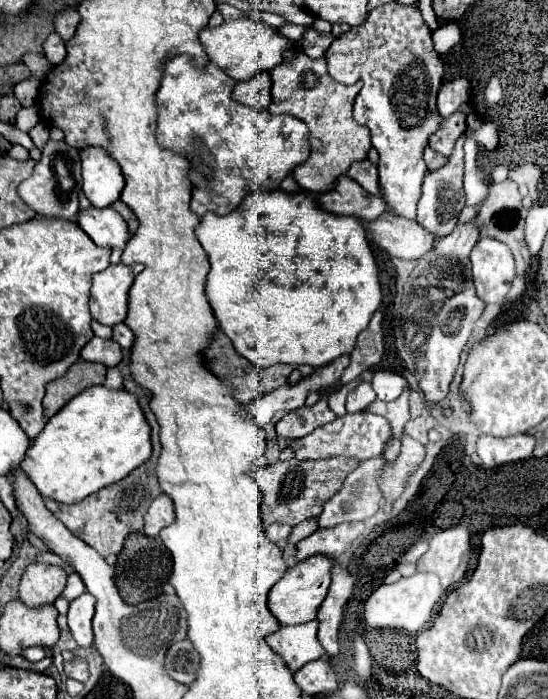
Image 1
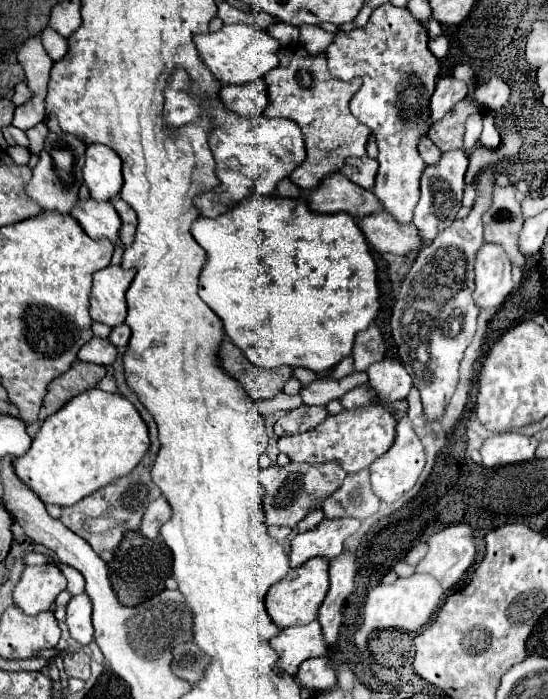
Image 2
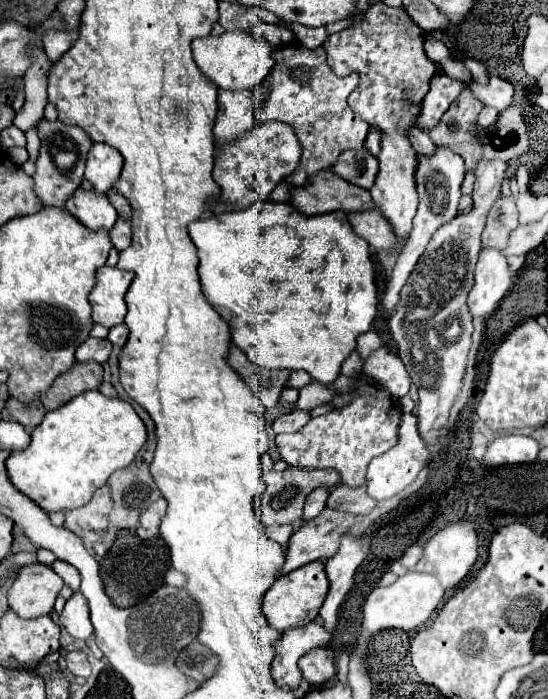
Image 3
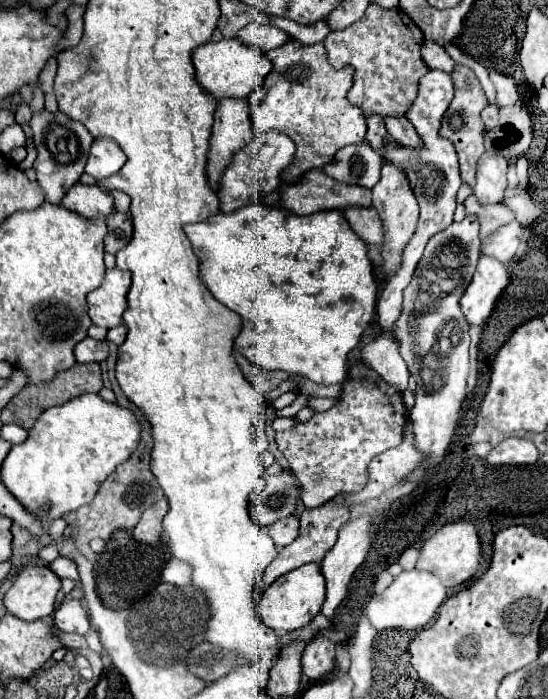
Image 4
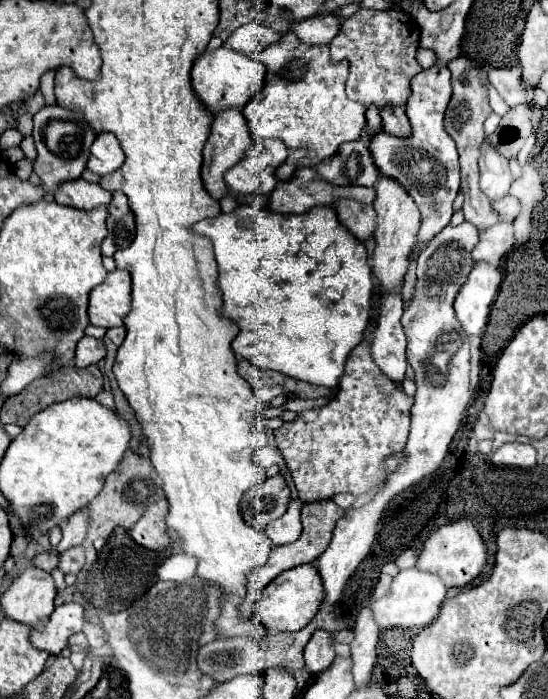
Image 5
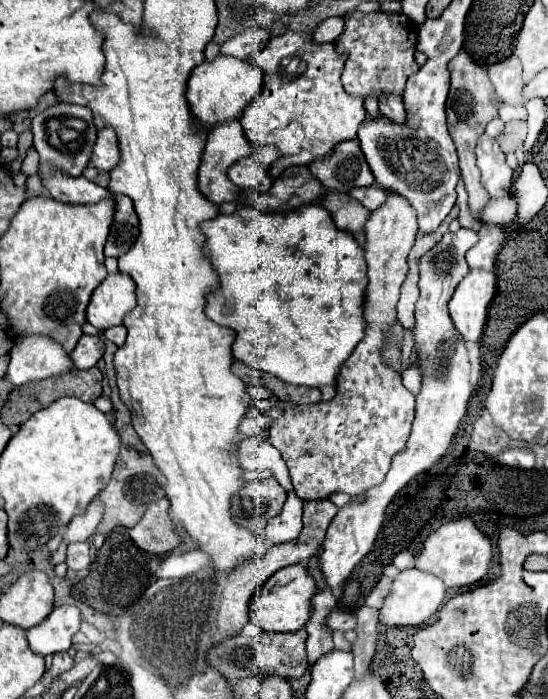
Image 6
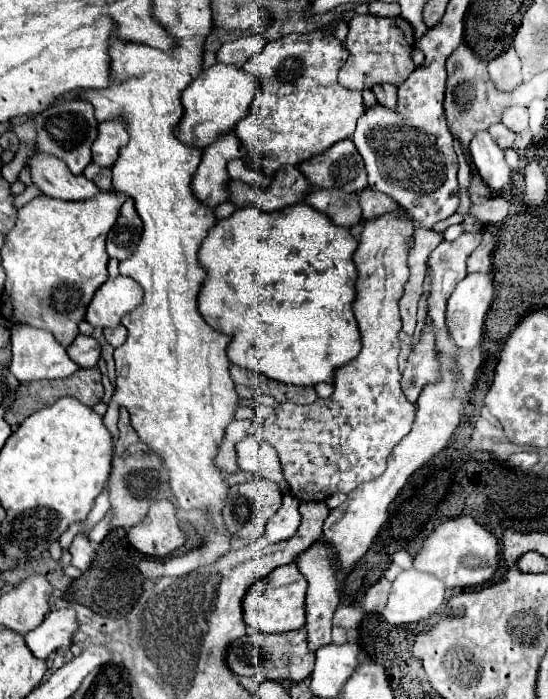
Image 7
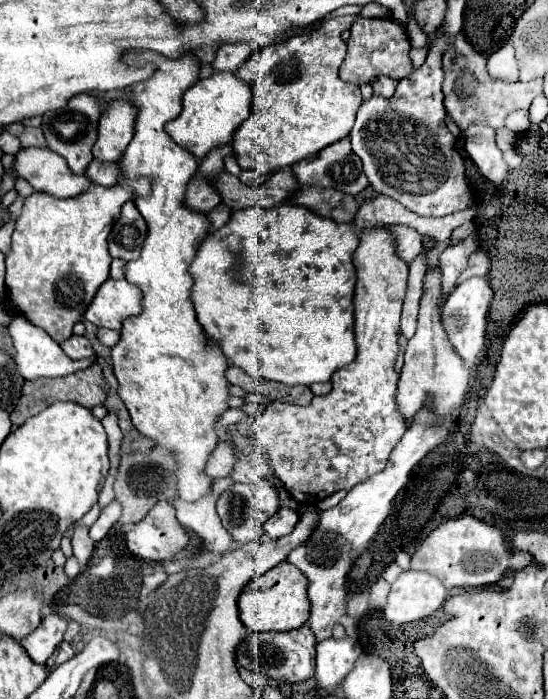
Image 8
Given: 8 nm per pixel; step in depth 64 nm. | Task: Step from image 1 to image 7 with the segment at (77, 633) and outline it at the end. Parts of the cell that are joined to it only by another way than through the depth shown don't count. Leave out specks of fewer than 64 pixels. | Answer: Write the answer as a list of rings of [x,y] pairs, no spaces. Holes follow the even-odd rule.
[[[62,608],[50,612],[44,622],[24,636],[30,652],[46,660],[54,650],[72,644],[72,632],[76,628],[76,612],[72,608]]]

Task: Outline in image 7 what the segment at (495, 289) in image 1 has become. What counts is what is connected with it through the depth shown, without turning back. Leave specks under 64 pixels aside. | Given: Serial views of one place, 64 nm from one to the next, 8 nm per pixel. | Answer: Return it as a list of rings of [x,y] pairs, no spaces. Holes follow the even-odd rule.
[[[468,274],[462,282],[458,282],[456,290],[448,298],[446,328],[448,328],[454,344],[460,350],[470,352],[482,342],[484,320],[486,320],[486,312],[492,304],[492,298],[494,298],[494,286],[492,286],[492,276],[490,274]]]

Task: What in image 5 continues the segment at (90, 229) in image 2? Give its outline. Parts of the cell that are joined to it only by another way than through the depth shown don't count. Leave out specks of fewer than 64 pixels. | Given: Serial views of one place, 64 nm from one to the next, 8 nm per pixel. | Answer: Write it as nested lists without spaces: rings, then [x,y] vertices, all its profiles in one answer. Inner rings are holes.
[[[78,178],[58,186],[58,190],[54,192],[54,198],[58,204],[64,204],[64,206],[92,210],[96,206],[110,204],[112,194],[104,190],[100,184],[92,184],[92,182],[86,182],[84,178]]]

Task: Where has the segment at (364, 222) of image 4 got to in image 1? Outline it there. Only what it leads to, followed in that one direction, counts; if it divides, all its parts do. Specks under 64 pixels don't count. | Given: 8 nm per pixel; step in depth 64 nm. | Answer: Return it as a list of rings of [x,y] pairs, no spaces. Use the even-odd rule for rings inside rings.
[[[384,212],[374,222],[368,222],[366,228],[370,230],[372,242],[396,258],[418,260],[434,246],[434,236],[428,230],[392,212]]]

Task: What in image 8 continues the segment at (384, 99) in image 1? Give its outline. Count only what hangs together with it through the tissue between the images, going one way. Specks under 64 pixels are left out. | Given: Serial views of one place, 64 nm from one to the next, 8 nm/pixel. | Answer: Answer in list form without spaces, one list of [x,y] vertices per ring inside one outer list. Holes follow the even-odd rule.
[[[358,18],[350,28],[348,52],[340,66],[340,78],[352,84],[368,84],[380,74],[390,76],[394,80],[402,80],[412,72],[412,62],[408,58],[408,52],[410,52],[410,42],[400,22],[388,18]],[[378,226],[378,228],[366,228],[362,232],[362,238],[360,238],[360,246],[354,254],[354,266],[356,266],[356,272],[358,272],[358,282],[356,282],[356,296],[354,296],[354,336],[356,336],[356,344],[358,344],[358,354],[356,354],[356,360],[344,368],[340,368],[334,376],[332,376],[332,390],[326,394],[326,396],[314,396],[312,402],[308,406],[294,406],[294,404],[284,404],[284,402],[270,402],[268,408],[252,422],[250,426],[250,434],[248,434],[248,440],[250,444],[262,454],[268,458],[268,464],[274,472],[276,478],[282,480],[284,488],[288,490],[290,498],[296,500],[298,504],[308,504],[308,506],[316,506],[316,502],[324,500],[326,496],[338,492],[338,490],[350,490],[354,488],[356,484],[360,484],[362,480],[378,474],[384,470],[388,458],[390,458],[390,452],[394,450],[394,446],[398,444],[398,440],[404,436],[406,432],[406,424],[400,416],[400,412],[396,412],[396,400],[394,400],[394,394],[396,394],[396,384],[398,384],[398,372],[394,370],[394,360],[398,356],[398,328],[400,328],[400,310],[402,310],[402,302],[406,298],[406,282],[408,282],[408,266],[396,256],[396,246],[394,246],[394,240],[390,236],[390,232],[384,228],[384,226]]]

